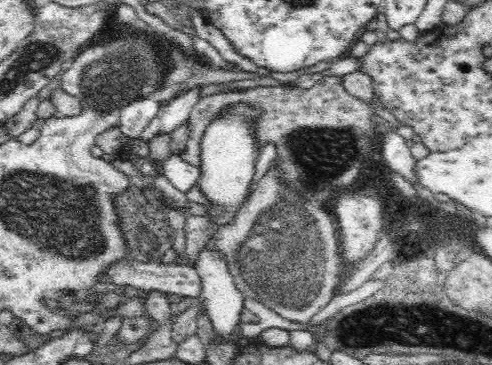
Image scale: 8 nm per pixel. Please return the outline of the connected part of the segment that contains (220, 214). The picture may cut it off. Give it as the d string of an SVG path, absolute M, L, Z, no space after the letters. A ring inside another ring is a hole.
M239 104L229 108L220 118L212 120L200 136L200 177L197 186L211 203L209 212L213 215L215 225L229 222L233 218L233 212L243 206L251 194L255 162L259 157L259 147L254 142L252 130L252 122L257 116L252 108Z

